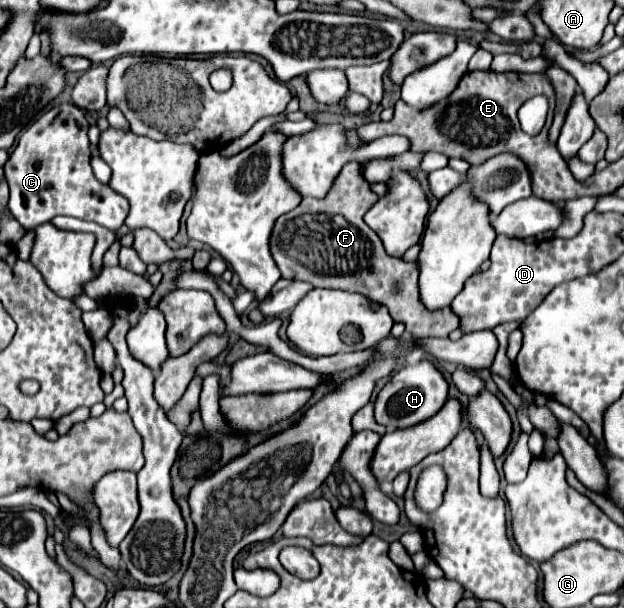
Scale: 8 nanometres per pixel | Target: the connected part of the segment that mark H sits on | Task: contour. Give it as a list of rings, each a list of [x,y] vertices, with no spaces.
[[[421,359],[417,363],[407,365],[397,375],[391,377],[391,381],[381,389],[381,393],[375,399],[375,421],[385,425],[387,431],[395,429],[407,429],[415,427],[429,417],[433,417],[447,401],[447,381],[443,375],[435,369],[435,365],[427,359]]]

